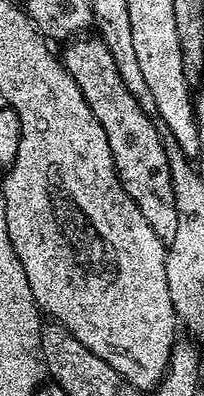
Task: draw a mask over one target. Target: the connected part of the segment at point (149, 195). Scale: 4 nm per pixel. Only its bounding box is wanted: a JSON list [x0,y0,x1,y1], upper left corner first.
[61,35,177,243]

